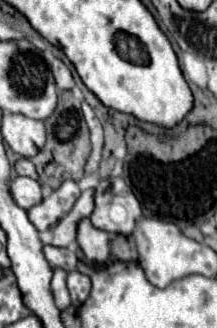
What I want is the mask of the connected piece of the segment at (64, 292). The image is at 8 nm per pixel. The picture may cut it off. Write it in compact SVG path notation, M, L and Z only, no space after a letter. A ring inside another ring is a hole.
M55 268L53 270L53 278L51 278L51 294L53 294L53 300L55 300L55 306L59 310L65 310L71 300L69 300L69 290L67 290L67 272L61 270L61 268Z

